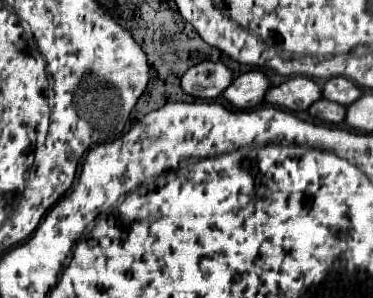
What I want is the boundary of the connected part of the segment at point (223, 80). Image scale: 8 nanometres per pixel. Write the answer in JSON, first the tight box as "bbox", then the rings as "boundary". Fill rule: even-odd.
{"bbox":[182,61,232,99],"boundary":[[[202,61],[190,67],[182,77],[182,89],[200,99],[216,99],[232,83],[232,69],[224,63]]]}

